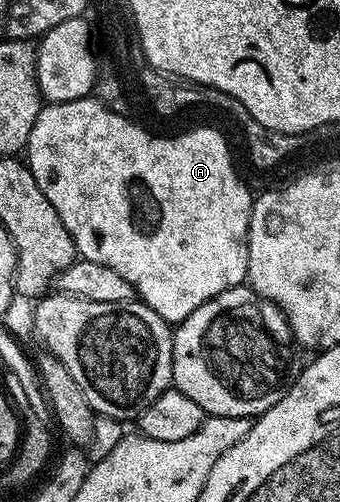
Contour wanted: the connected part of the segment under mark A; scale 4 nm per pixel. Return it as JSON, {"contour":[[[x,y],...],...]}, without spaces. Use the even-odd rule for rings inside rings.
{"contour":[[[96,96],[42,105],[23,154],[31,176],[35,176],[35,184],[39,184],[43,196],[51,200],[51,208],[55,208],[59,220],[63,220],[63,228],[67,228],[78,255],[117,272],[127,284],[131,284],[134,295],[140,301],[154,310],[163,321],[176,324],[191,316],[195,308],[207,304],[215,296],[231,288],[242,285],[248,279],[249,221],[255,194],[245,187],[244,180],[237,175],[237,170],[233,167],[233,154],[229,151],[229,142],[219,131],[212,130],[209,126],[197,126],[186,134],[175,135],[174,138],[156,138],[155,135],[148,134],[143,127],[136,126],[131,119],[117,113],[121,112],[106,106]]]}

